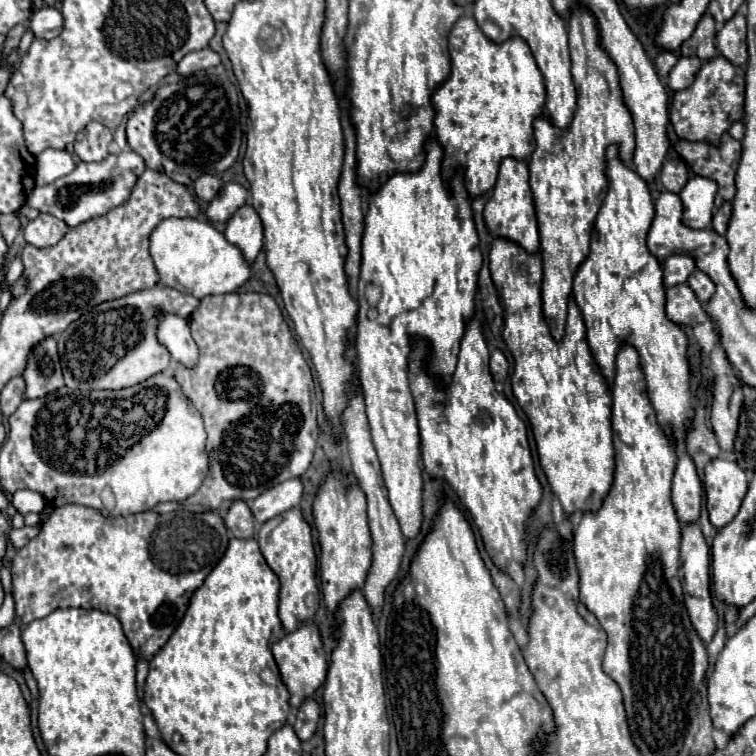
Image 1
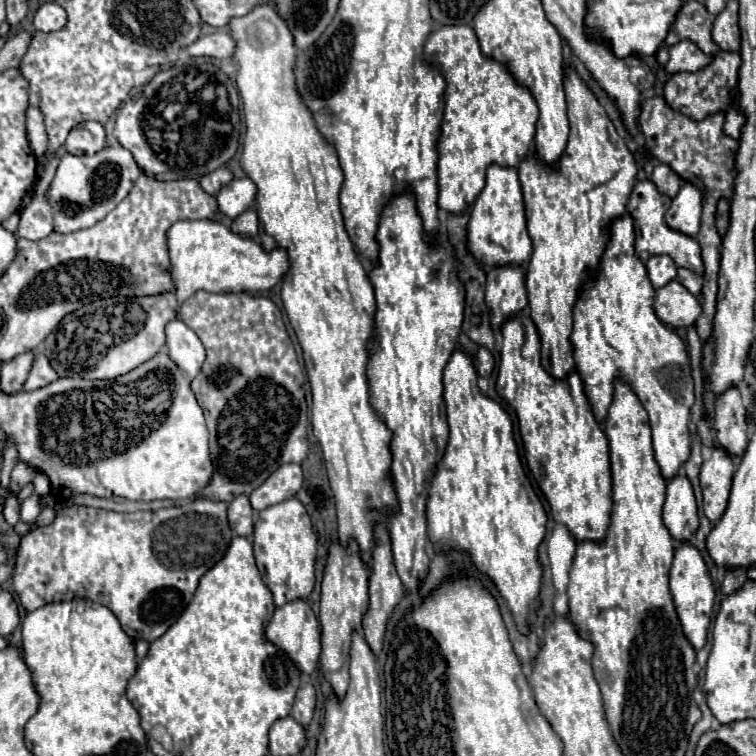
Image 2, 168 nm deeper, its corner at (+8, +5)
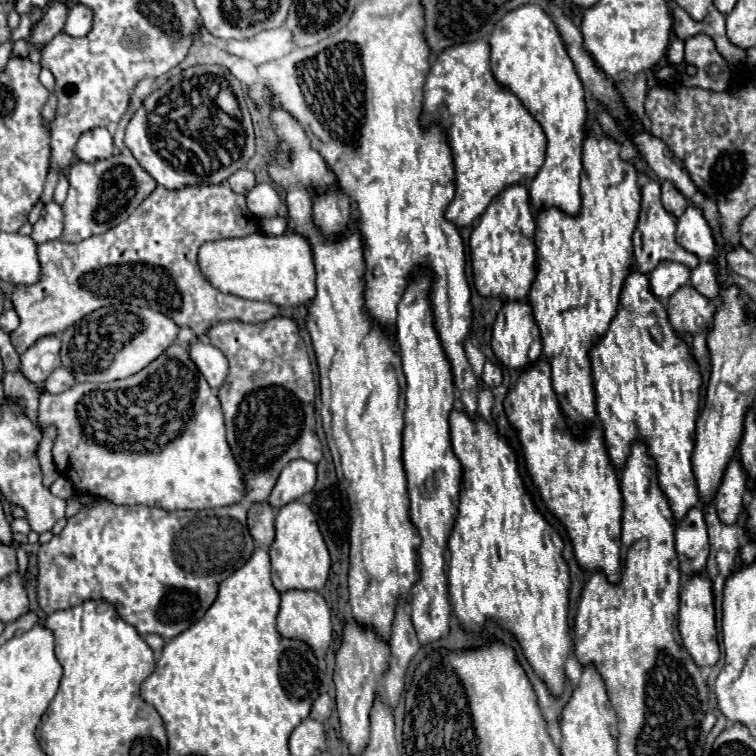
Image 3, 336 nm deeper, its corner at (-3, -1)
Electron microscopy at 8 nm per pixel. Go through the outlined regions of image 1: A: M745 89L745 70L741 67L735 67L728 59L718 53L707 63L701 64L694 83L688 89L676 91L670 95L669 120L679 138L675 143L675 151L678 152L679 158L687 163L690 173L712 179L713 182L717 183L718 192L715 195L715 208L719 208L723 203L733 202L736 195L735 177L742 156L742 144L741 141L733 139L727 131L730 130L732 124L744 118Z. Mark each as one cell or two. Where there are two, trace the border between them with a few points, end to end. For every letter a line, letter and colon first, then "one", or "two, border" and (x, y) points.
A: two, border (726, 131), (715, 144), (684, 139), (679, 140)

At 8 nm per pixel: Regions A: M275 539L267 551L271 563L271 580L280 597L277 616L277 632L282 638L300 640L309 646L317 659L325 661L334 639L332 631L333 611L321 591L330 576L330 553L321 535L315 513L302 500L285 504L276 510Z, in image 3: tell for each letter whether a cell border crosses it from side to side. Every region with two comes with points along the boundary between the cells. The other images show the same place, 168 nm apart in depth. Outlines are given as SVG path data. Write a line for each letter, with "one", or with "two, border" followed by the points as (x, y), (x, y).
A: two, border (320, 592), (318, 590), (290, 590), (280, 595)

